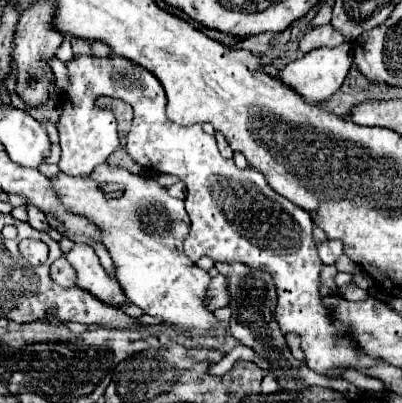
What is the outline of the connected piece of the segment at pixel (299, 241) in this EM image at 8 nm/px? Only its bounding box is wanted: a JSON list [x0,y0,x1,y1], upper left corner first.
[58,54,380,372]

